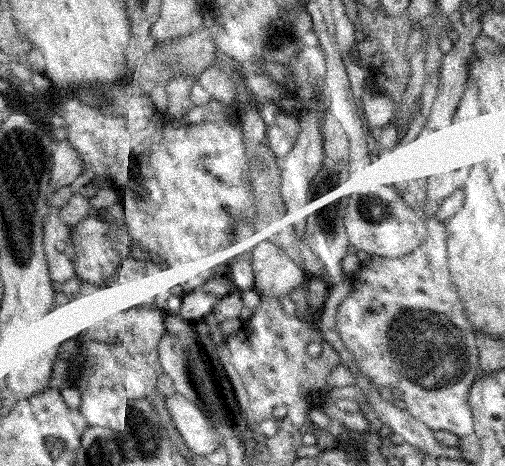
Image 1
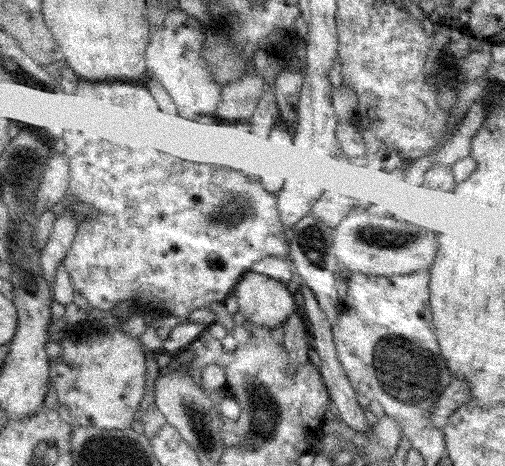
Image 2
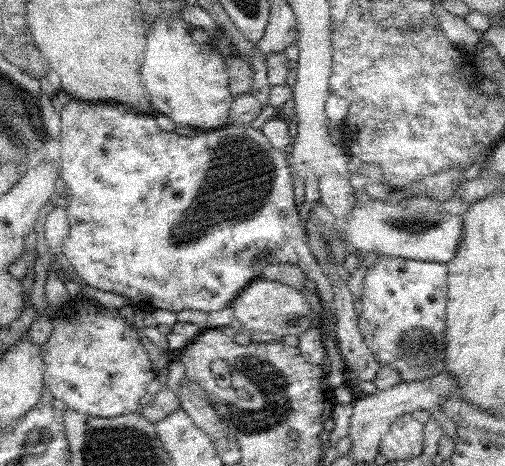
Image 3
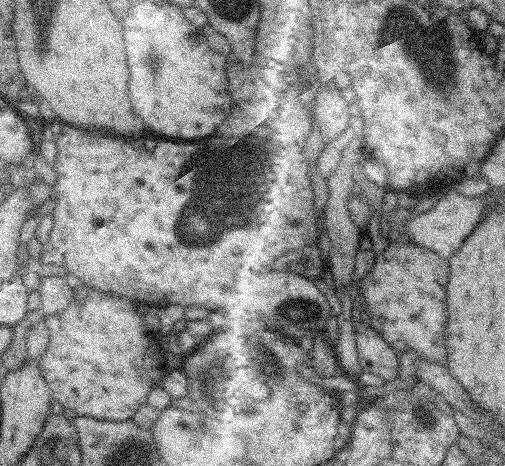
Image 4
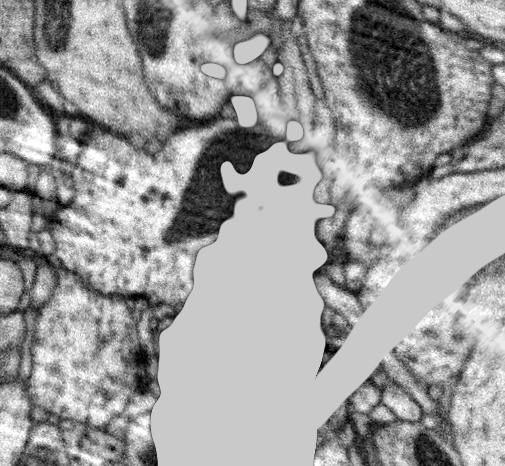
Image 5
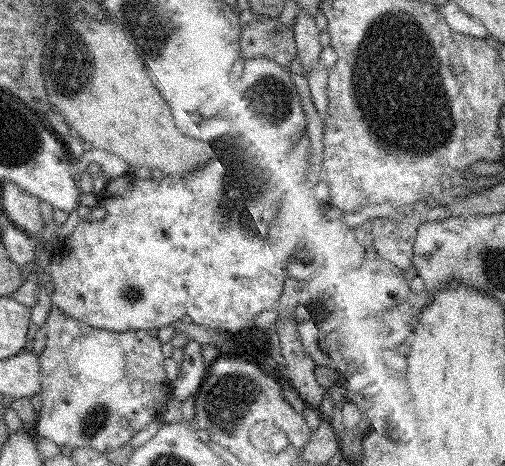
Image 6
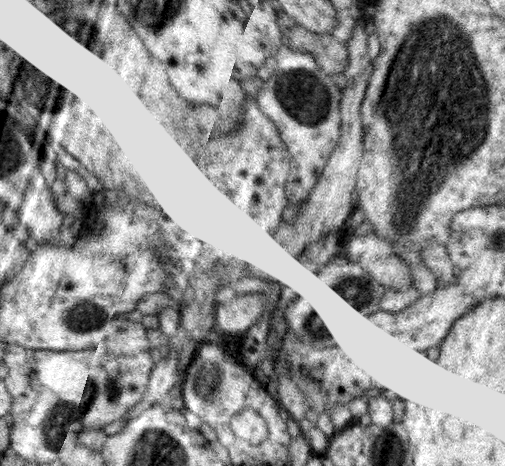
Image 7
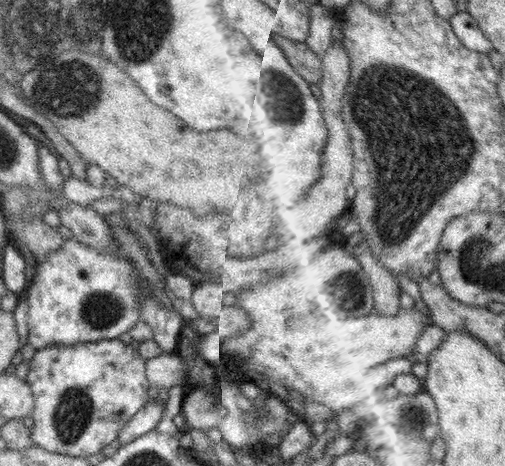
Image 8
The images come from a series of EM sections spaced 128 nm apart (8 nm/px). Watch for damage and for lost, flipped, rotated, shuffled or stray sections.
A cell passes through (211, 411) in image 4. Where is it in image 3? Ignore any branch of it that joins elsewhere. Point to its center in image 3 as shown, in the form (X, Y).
(281, 424)

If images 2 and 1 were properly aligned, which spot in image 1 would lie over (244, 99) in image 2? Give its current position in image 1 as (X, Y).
(239, 79)

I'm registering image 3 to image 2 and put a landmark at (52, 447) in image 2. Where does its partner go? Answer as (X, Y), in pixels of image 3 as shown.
(49, 426)

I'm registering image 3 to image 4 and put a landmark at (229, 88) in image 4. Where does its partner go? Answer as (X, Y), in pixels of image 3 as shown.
(240, 79)

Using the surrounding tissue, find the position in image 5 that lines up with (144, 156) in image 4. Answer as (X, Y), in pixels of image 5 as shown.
(158, 147)

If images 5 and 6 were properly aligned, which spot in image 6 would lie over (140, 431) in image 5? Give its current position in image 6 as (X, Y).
(162, 448)

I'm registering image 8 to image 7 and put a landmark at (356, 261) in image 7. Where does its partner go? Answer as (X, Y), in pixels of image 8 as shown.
(350, 254)

